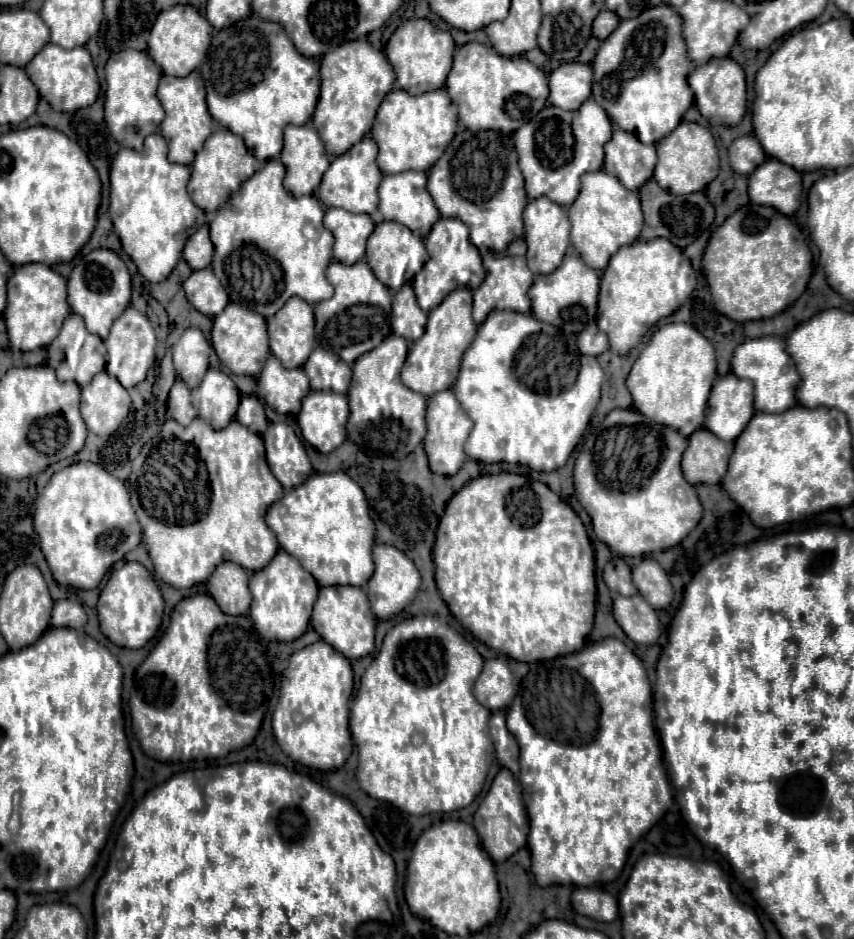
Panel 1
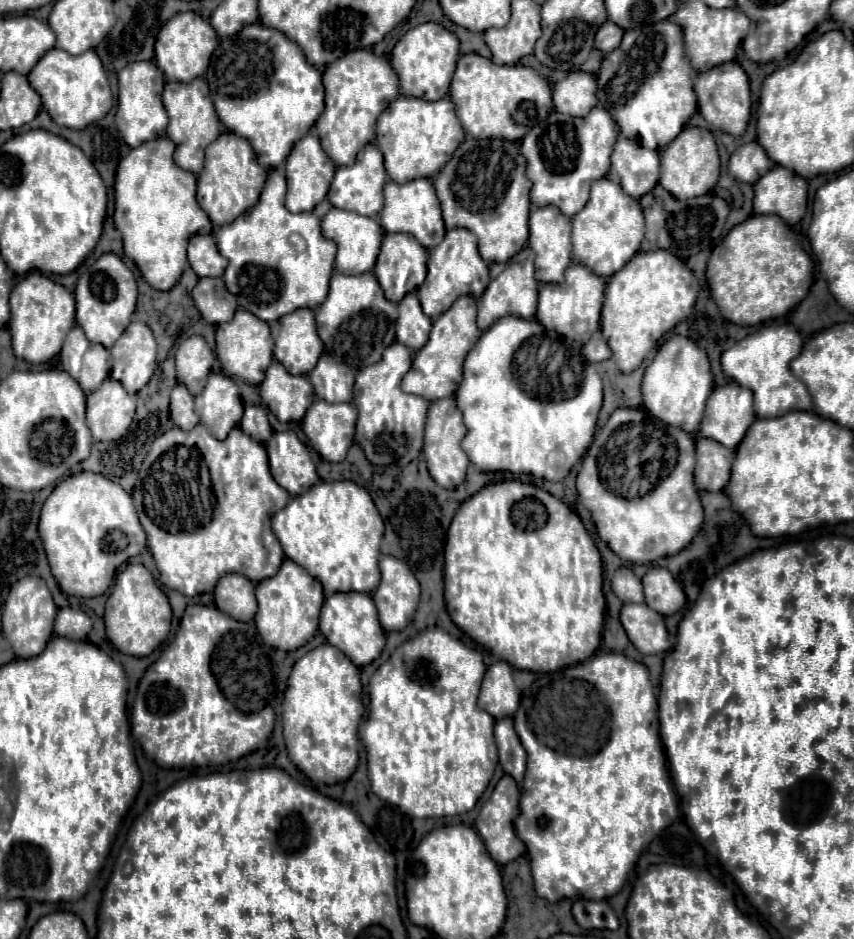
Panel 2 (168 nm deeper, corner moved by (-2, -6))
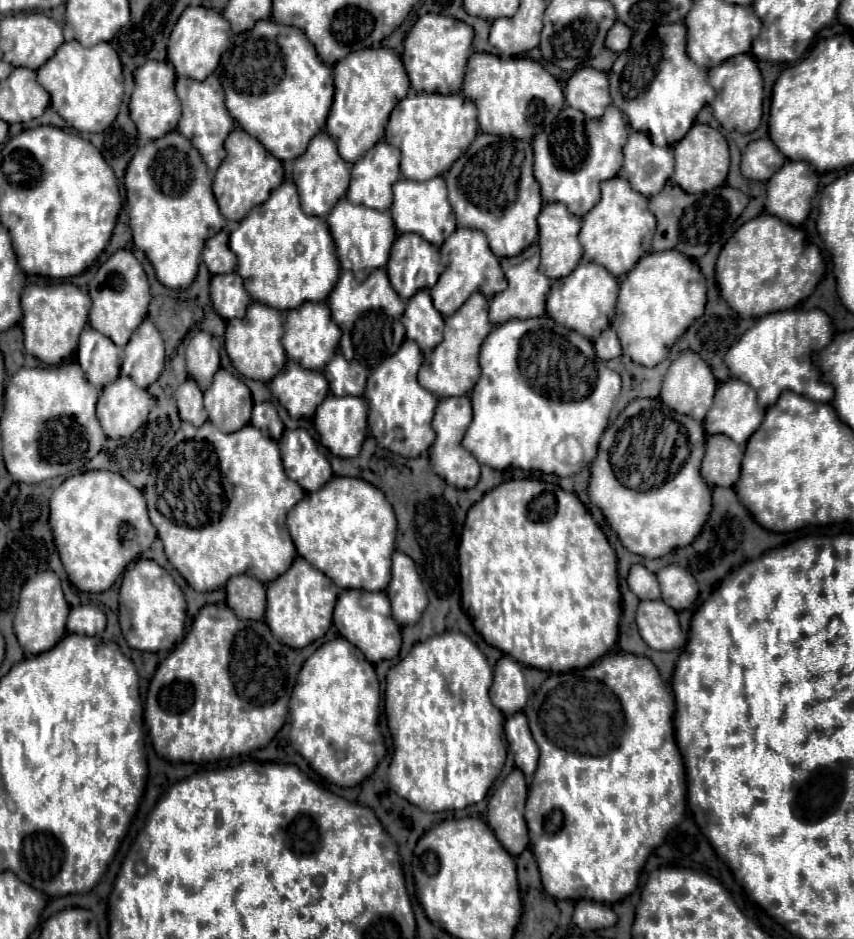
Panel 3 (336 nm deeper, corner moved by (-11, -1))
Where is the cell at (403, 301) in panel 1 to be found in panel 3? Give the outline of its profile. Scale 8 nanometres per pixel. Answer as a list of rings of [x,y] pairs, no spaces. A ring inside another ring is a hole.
[[[421,289],[415,297],[411,297],[411,301],[407,301],[403,325],[407,339],[415,341],[423,353],[429,353],[435,345],[439,345],[439,341],[443,341],[443,317],[433,307],[427,289]]]

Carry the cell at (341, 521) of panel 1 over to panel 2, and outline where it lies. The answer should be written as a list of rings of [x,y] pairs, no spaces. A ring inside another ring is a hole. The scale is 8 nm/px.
[[[318,482],[306,494],[294,496],[292,502],[274,514],[272,530],[278,536],[286,558],[298,562],[310,576],[318,578],[324,594],[334,592],[364,592],[370,594],[378,586],[378,558],[380,542],[384,536],[384,522],[374,506],[370,494],[354,482]]]

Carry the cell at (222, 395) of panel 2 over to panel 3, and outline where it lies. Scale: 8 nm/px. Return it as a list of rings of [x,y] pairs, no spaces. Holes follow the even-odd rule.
[[[219,369],[211,387],[205,391],[205,409],[215,427],[223,433],[233,433],[251,419],[251,391],[239,377]]]

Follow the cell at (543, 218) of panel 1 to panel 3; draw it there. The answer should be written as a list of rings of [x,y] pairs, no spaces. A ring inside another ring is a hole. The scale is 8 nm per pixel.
[[[545,203],[537,217],[537,225],[539,225],[539,247],[541,247],[539,271],[549,279],[567,277],[567,273],[575,269],[575,265],[583,255],[583,249],[577,241],[577,235],[581,231],[581,217],[569,213],[569,209],[563,203]]]

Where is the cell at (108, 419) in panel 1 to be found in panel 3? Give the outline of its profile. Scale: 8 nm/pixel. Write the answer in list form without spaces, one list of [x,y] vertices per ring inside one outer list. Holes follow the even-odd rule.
[[[119,375],[111,385],[103,387],[97,401],[97,417],[107,437],[131,437],[147,419],[151,397],[147,389],[139,389],[131,377]]]

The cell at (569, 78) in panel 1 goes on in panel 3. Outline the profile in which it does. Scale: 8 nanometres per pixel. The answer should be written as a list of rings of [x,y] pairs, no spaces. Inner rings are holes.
[[[593,67],[575,71],[565,85],[565,101],[585,113],[585,117],[601,117],[605,107],[611,103],[607,73]]]

